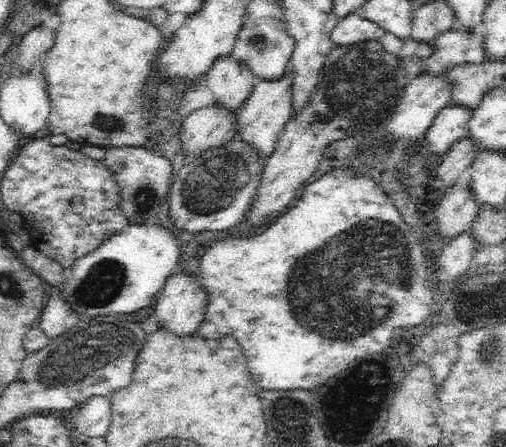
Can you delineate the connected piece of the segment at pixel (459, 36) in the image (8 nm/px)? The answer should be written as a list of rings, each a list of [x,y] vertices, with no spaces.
[[[457,25],[451,30],[439,33],[431,43],[433,52],[422,59],[420,72],[431,76],[446,74],[457,64],[481,64],[486,60],[484,40],[480,27],[468,30]]]

